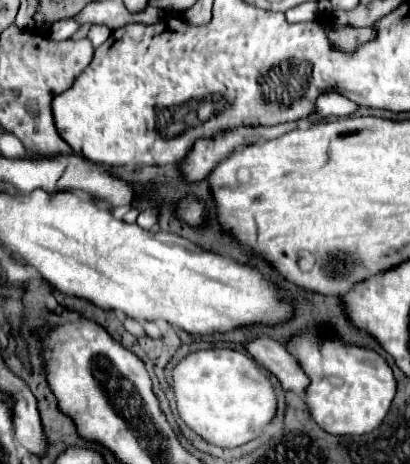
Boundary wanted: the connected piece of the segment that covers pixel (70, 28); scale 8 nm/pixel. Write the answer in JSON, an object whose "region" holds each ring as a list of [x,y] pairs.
{"region":[[[68,17],[68,19],[58,21],[58,23],[54,25],[54,29],[48,33],[48,37],[50,37],[50,39],[56,39],[56,41],[68,39],[68,37],[72,37],[78,29],[80,29],[80,23],[76,21],[76,17]]]}

